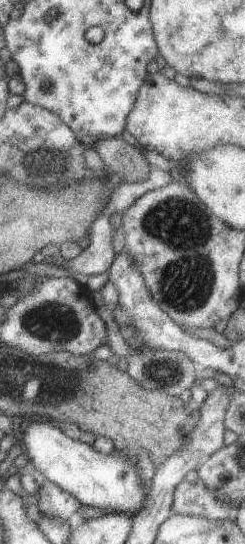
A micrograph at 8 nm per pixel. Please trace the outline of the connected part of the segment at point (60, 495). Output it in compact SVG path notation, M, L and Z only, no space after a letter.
M48 480L40 488L40 509L51 519L71 519L83 504L75 494L69 493L55 481Z

